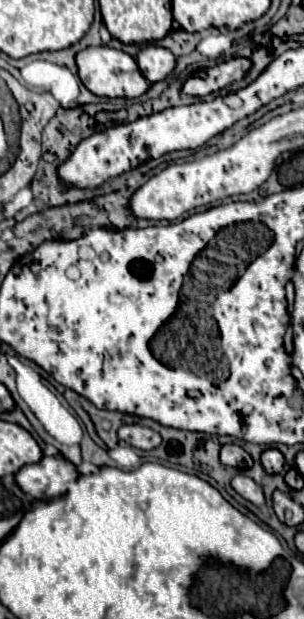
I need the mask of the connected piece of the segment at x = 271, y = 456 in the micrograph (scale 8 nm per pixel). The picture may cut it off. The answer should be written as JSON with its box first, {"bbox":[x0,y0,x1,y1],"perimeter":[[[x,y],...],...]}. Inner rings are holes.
{"bbox":[261,448,283,474],"perimeter":[[[269,448],[261,454],[261,462],[263,462],[263,468],[269,472],[269,474],[281,474],[283,472],[283,454],[275,448]]]}

